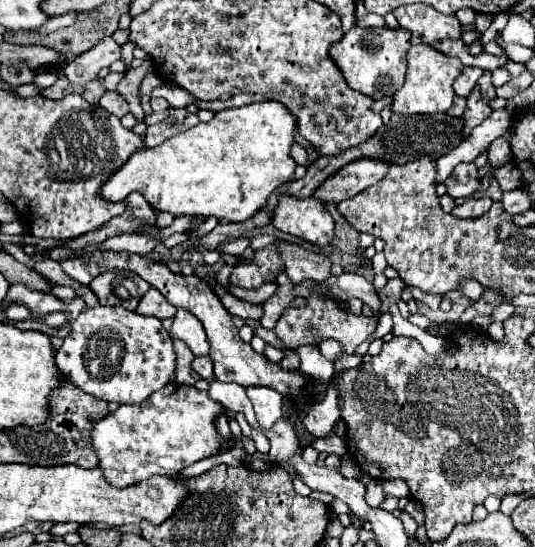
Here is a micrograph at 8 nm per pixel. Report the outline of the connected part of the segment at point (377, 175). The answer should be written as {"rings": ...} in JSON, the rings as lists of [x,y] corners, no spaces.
{"rings":[[[356,159],[328,177],[326,183],[314,191],[314,197],[322,203],[340,203],[378,183],[386,173],[388,163],[382,159]]]}

